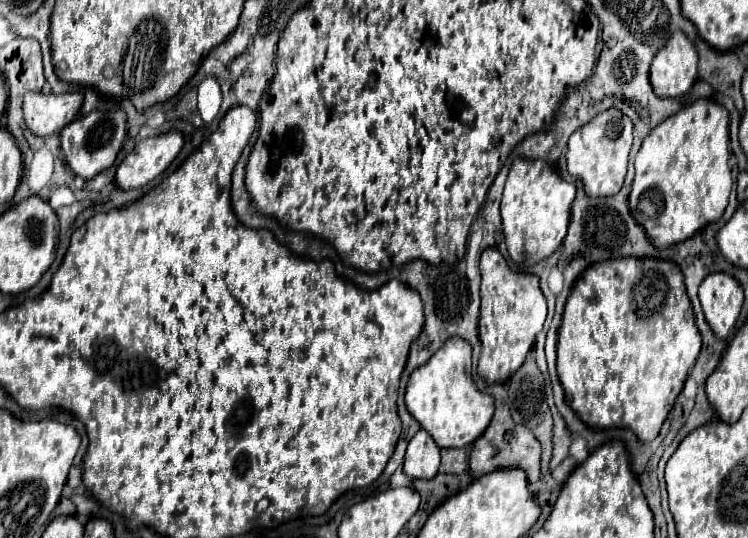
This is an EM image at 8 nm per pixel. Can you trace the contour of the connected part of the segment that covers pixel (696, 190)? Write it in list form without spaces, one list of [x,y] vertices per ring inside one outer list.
[[[696,100],[692,106],[666,118],[646,134],[634,160],[636,176],[628,200],[632,216],[646,230],[646,236],[650,244],[654,244],[654,248],[664,250],[678,242],[684,242],[706,224],[722,218],[732,188],[728,158],[728,110],[714,100]]]

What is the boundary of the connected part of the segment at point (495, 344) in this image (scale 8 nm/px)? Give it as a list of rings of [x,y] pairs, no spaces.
[[[486,248],[480,258],[482,308],[480,308],[480,362],[478,374],[486,384],[504,384],[524,364],[536,334],[544,328],[546,300],[534,274],[512,272],[496,248]]]

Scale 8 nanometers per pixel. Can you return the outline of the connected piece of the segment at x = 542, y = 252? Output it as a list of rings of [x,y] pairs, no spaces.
[[[516,160],[512,164],[504,186],[500,212],[504,240],[514,264],[534,266],[558,250],[568,232],[570,204],[574,196],[576,186],[564,182],[550,164],[542,164],[542,160]]]

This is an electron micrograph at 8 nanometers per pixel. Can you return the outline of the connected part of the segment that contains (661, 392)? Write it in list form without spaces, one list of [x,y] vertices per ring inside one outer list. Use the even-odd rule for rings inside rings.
[[[618,258],[592,264],[574,284],[558,332],[558,378],[566,392],[566,404],[588,428],[630,428],[640,442],[652,442],[684,388],[700,344],[684,276],[674,262]]]

